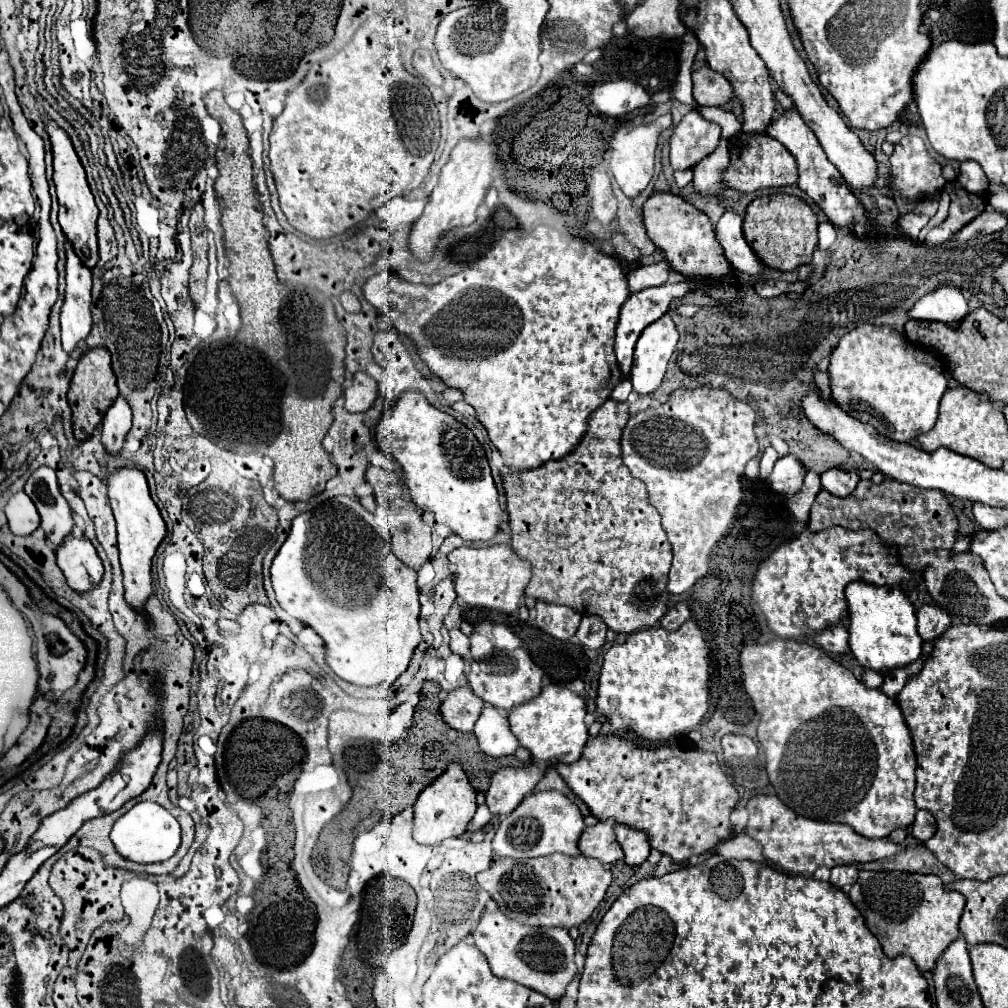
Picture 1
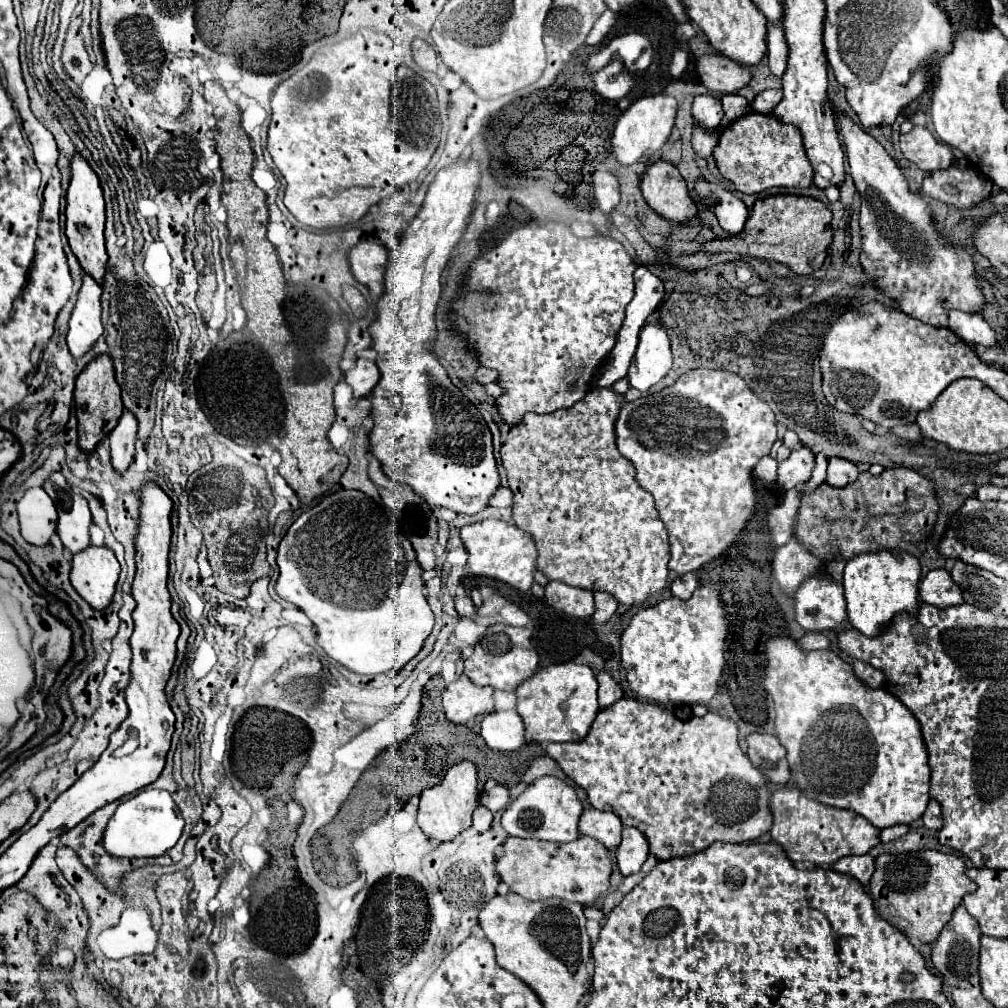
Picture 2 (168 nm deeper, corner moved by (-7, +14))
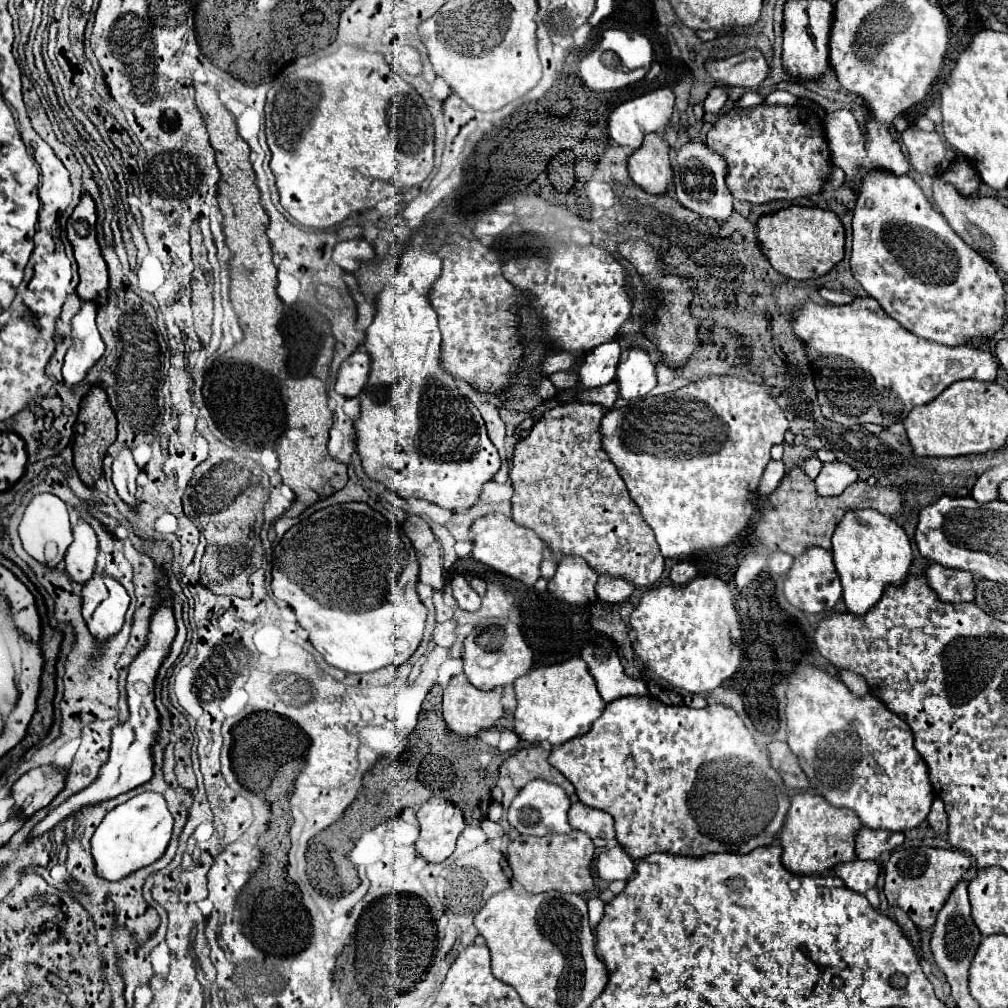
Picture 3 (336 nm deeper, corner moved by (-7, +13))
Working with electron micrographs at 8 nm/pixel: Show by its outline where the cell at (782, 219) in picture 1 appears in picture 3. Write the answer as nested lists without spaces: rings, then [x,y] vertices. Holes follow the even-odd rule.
[[[791,205],[759,217],[757,243],[775,271],[791,279],[815,279],[829,273],[843,259],[845,229],[833,211]]]

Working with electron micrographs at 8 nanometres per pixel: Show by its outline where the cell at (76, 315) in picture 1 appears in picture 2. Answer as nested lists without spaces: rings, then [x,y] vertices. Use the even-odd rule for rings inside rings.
[[[83,274],[83,286],[79,290],[79,300],[73,308],[67,334],[67,346],[75,360],[81,358],[103,334],[99,300],[101,286],[89,274]]]

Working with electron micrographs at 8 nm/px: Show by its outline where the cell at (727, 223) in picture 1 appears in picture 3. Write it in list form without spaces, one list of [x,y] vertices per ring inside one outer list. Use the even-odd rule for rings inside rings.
[[[687,143],[679,149],[673,157],[673,171],[675,171],[675,185],[673,195],[679,199],[681,205],[695,211],[705,219],[727,221],[733,215],[733,195],[725,185],[725,163],[719,155],[715,155],[703,143]]]

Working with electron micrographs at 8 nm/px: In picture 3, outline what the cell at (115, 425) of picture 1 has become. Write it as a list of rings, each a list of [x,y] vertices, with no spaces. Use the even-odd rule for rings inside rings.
[[[121,447],[119,453],[113,457],[113,485],[119,497],[133,505],[135,499],[135,479],[139,475],[139,467],[131,455],[131,447]]]

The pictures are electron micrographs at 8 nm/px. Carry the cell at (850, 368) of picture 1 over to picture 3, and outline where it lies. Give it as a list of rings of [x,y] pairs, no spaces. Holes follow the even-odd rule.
[[[857,297],[847,305],[825,307],[805,303],[801,311],[795,313],[793,331],[807,343],[807,357],[815,367],[815,387],[823,415],[841,425],[875,423],[881,427],[889,427],[893,423],[901,423],[913,407],[933,401],[951,383],[961,379],[995,381],[999,369],[999,363],[991,353],[973,351],[965,345],[947,347],[917,337],[915,333],[899,325],[893,317],[885,315],[883,307],[873,297]]]

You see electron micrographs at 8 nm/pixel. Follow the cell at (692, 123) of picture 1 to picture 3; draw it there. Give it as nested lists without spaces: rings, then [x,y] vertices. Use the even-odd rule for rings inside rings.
[[[713,87],[703,105],[705,105],[705,111],[713,115],[713,113],[721,113],[725,103],[727,103],[727,91],[723,87]]]

